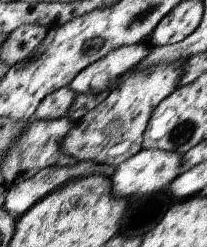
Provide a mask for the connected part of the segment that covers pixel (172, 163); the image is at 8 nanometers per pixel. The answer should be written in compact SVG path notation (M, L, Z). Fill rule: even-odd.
M140 150L123 161L113 173L112 193L116 197L152 194L168 190L181 171L184 154L166 150Z

